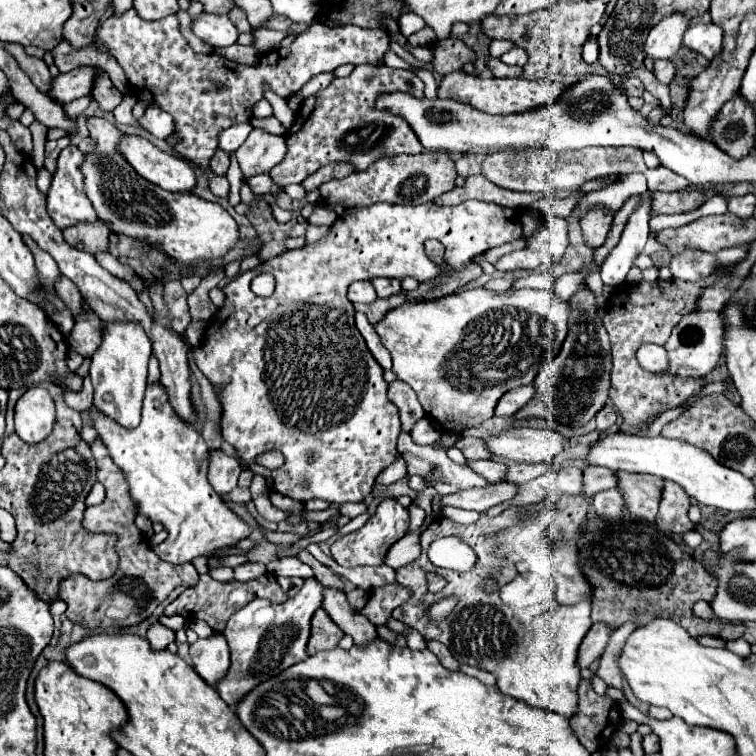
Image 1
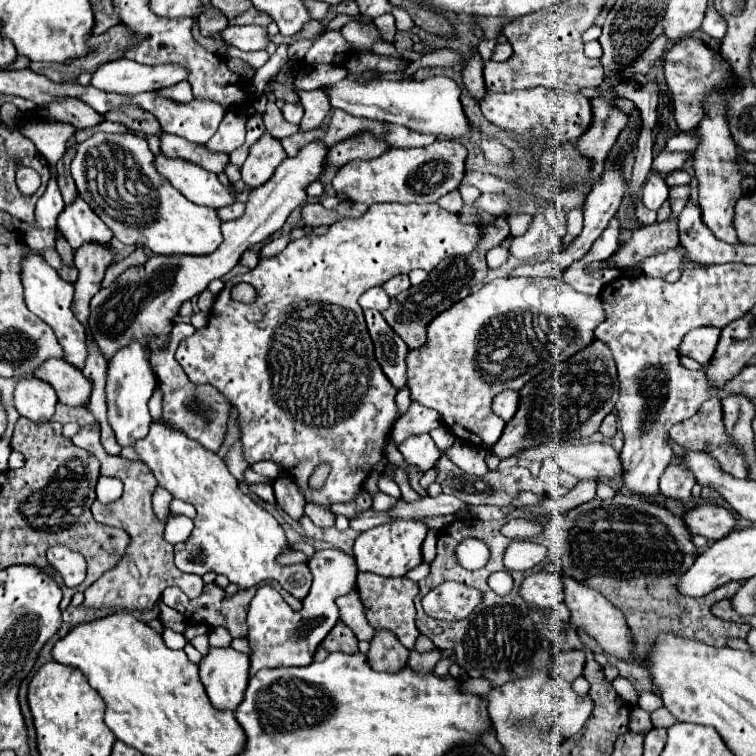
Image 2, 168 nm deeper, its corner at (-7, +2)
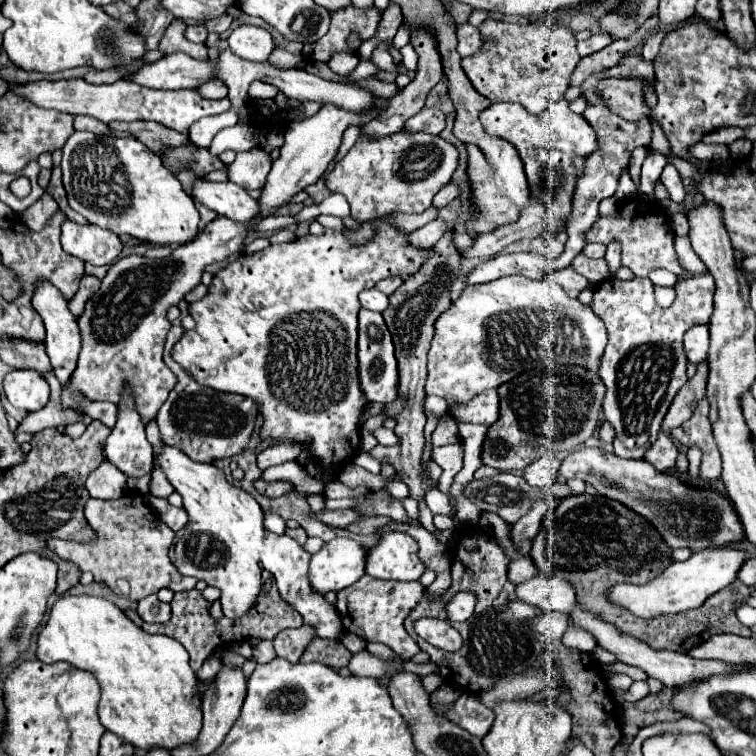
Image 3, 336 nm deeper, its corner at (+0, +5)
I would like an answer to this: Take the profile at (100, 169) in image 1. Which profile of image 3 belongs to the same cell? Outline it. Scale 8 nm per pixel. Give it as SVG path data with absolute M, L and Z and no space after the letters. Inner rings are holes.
M74 132L62 150L62 176L70 208L88 222L112 230L118 236L130 234L154 246L188 244L200 234L200 214L192 196L186 194L178 178L162 166L160 156L142 142Z

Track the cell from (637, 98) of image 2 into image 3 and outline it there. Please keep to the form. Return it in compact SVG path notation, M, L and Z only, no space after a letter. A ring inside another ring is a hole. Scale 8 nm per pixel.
M656 34L656 36L650 36L650 38L644 42L644 48L642 48L642 58L644 58L644 60L654 62L662 38L664 38L664 34Z

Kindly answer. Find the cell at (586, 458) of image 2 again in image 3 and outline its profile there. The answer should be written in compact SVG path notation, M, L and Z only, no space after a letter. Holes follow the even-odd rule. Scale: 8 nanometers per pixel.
M580 448L562 460L560 476L580 478L592 484L600 496L624 502L624 506L636 510L648 518L664 534L664 540L672 548L688 546L692 552L702 548L728 546L742 540L742 524L734 508L712 488L690 488L674 476L660 474L646 460L620 458L614 452L602 448Z

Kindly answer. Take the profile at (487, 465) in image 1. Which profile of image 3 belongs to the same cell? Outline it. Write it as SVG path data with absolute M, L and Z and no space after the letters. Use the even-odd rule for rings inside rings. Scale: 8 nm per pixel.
M460 442L456 444L448 444L448 446L440 446L432 450L432 460L444 470L440 480L438 480L438 488L448 496L452 511L456 510L455 500L450 496L450 486L454 482L454 476L462 470L462 456L464 456L464 448Z

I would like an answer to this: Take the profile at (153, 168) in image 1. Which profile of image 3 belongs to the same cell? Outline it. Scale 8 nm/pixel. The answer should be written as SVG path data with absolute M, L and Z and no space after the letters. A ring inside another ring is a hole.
M198 178L192 186L192 198L220 216L244 222L258 214L258 204L234 182L208 182Z

